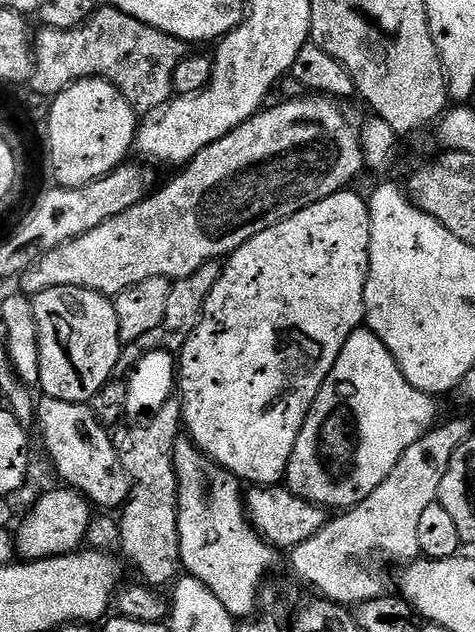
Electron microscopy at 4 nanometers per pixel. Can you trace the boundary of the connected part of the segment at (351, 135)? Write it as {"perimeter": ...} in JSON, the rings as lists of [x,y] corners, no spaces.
{"perimeter":[[[295,96],[290,100],[283,101],[287,102],[281,103],[280,106],[268,105],[259,113],[254,114],[249,121],[243,122],[233,132],[229,132],[221,140],[217,140],[201,152],[197,152],[195,159],[182,167],[176,173],[179,175],[168,186],[160,185],[144,202],[129,208],[129,212],[121,212],[121,216],[113,216],[113,220],[105,220],[105,224],[97,224],[97,228],[93,228],[89,232],[61,244],[55,250],[49,251],[44,258],[39,259],[30,270],[26,270],[21,275],[22,293],[34,296],[41,293],[42,290],[48,290],[54,286],[76,286],[77,288],[92,290],[98,294],[114,296],[125,292],[125,288],[133,288],[133,284],[141,284],[141,280],[153,280],[154,278],[174,280],[185,276],[193,276],[193,272],[197,272],[197,268],[201,268],[205,263],[226,259],[234,250],[241,248],[241,244],[245,244],[253,236],[257,236],[257,232],[265,232],[265,228],[273,228],[273,224],[281,224],[281,220],[293,216],[298,210],[309,208],[309,204],[317,204],[321,200],[333,196],[339,190],[348,189],[352,185],[351,181],[359,173],[364,173],[365,170],[360,127],[358,125],[354,126],[347,119],[346,112],[339,107],[342,105],[336,99],[326,96]]]}

